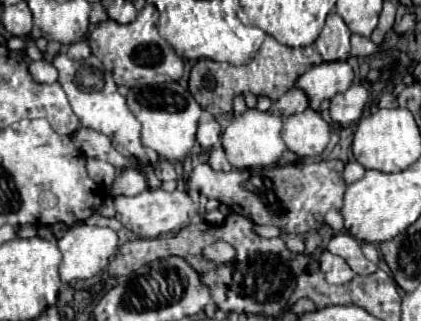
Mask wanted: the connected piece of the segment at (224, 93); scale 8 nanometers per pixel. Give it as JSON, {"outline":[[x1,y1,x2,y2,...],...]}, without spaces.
{"outline":[[266,36,264,44,256,52,256,56,246,66,230,66,220,64,214,60,198,60,194,68,190,70,190,82,188,88,194,96,194,100,212,116,220,116,226,112,232,112,232,100,238,94,256,94,256,96,268,96,270,100,278,100,286,90,290,90,296,80,312,66,316,64,316,50,306,50,306,56,300,50,288,48,278,44,272,36]]}

